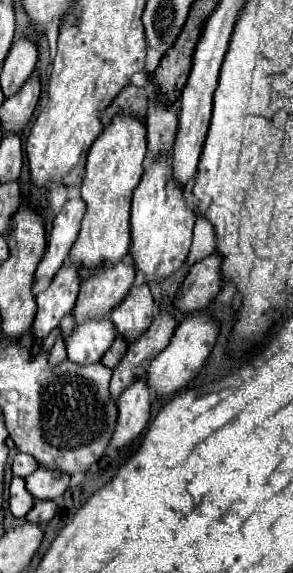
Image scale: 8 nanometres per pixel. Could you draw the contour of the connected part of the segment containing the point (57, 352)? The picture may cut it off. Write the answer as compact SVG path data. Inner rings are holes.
M59 336L54 344L49 357L49 362L55 366L67 358L66 346L62 336Z

